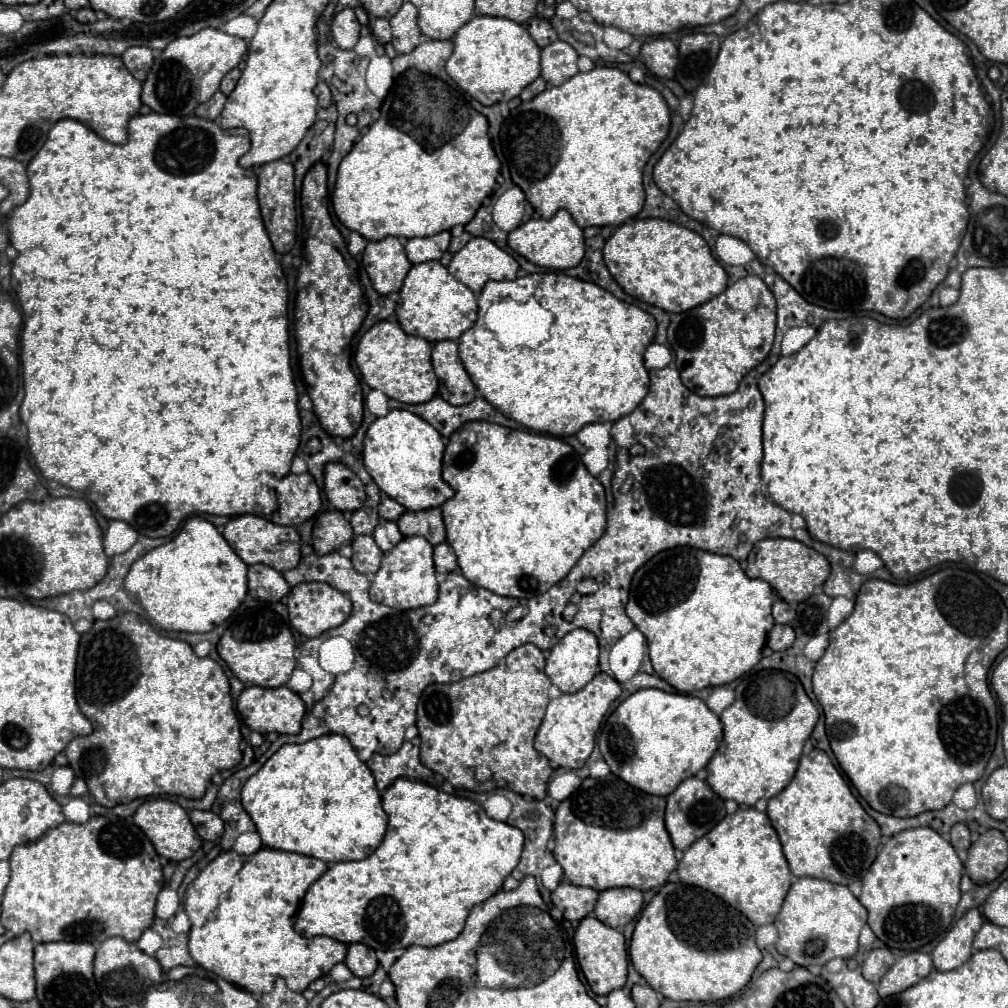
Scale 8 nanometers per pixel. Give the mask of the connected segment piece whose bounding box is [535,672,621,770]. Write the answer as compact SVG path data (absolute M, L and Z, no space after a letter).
M597 674L585 688L575 694L561 694L551 700L545 718L535 736L535 750L551 760L551 768L577 770L585 766L595 746L595 737L611 704L619 698L621 686L609 674Z

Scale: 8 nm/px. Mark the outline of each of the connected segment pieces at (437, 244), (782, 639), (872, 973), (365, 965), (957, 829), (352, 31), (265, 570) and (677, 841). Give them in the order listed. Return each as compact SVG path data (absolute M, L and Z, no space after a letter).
M439 232L427 238L409 238L409 242L405 244L405 250L413 264L421 264L429 260L439 260L443 252L448 250L449 242L451 242L451 234Z
M775 624L773 630L769 632L767 638L767 646L771 650L787 650L795 640L795 632L791 626L783 626L783 624Z
M875 948L875 950L871 950L867 954L867 958L863 962L863 976L869 982L877 984L881 980L881 976L893 966L893 962L895 962L895 956L893 956L891 950L887 950L887 948Z
M351 944L349 950L347 950L345 964L355 976L361 976L361 978L371 976L379 966L375 950L365 946L365 944Z
M955 824L951 828L951 844L955 850L967 850L971 840L969 840L969 828L965 824Z
M351 8L341 10L341 12L333 18L333 22L331 22L333 40L335 40L337 46L343 48L343 50L353 50L353 46L355 46L357 40L359 40L359 30L361 30L361 24L357 22L355 12L353 12Z
M265 564L249 566L249 592L255 594L257 588L267 590L271 596L271 602L279 602L291 590L283 574Z
M695 776L683 780L667 798L667 812L665 812L665 826L673 840L673 846L679 850L687 850L695 840L705 836L713 826L717 826L725 818L725 804L705 780Z

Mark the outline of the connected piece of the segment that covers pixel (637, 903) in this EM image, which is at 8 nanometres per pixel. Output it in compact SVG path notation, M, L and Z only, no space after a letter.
M609 888L599 894L597 906L595 906L595 916L611 928L621 928L621 926L629 924L639 914L641 908L643 908L641 890Z

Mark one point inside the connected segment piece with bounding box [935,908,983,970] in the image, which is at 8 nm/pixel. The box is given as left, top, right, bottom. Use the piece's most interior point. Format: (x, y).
(952, 951)

